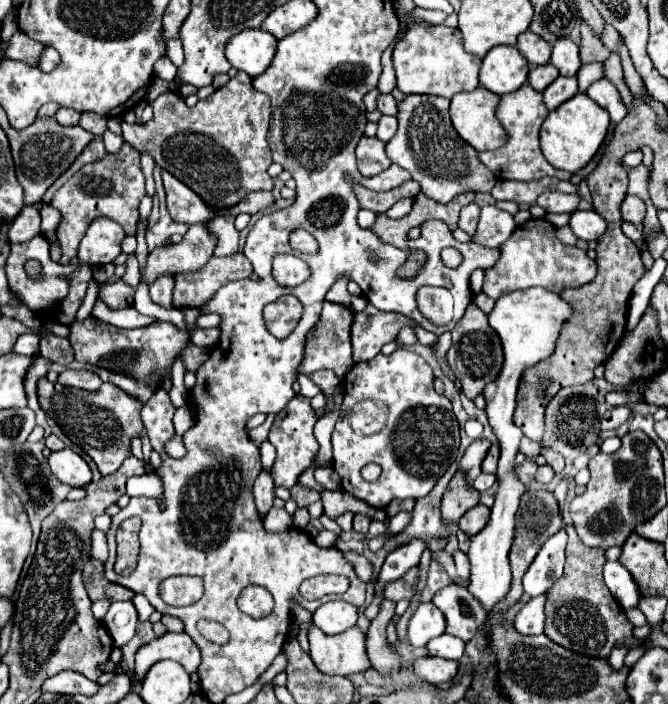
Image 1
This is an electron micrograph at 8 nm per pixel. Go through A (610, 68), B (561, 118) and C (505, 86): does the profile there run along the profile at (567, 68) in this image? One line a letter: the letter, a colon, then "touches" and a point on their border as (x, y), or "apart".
A: apart
B: apart
C: apart

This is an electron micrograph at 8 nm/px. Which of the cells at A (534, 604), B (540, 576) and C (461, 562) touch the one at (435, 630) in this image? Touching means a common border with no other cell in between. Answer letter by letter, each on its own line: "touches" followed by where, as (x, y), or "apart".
A: apart
B: apart
C: apart

